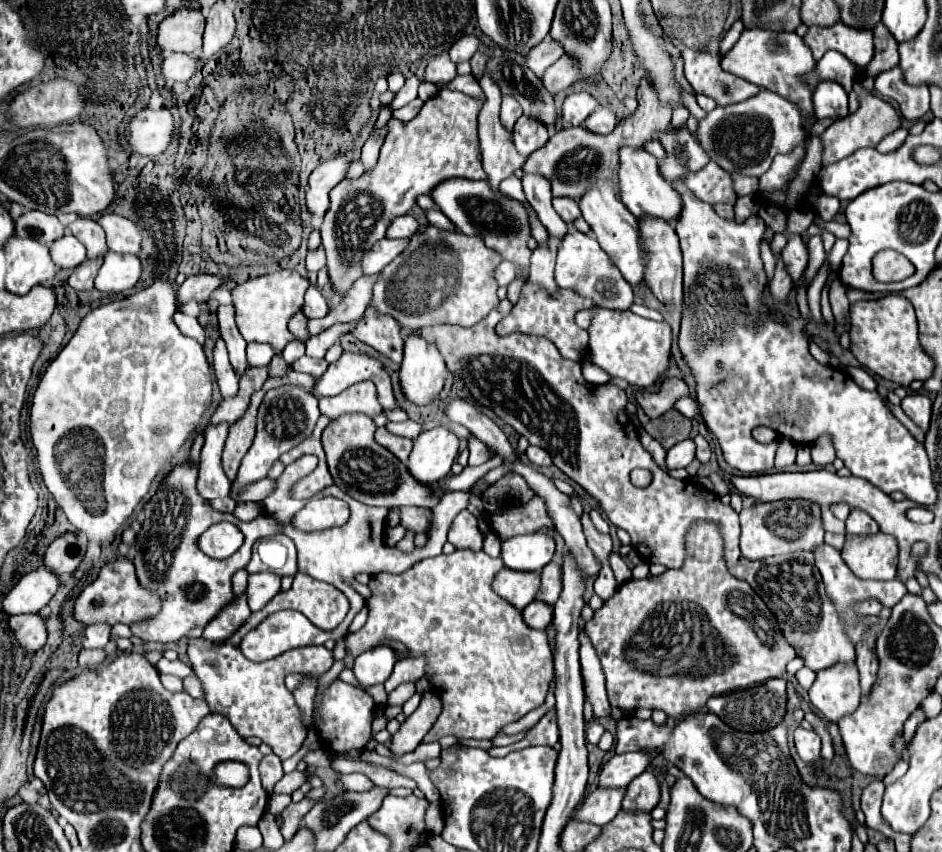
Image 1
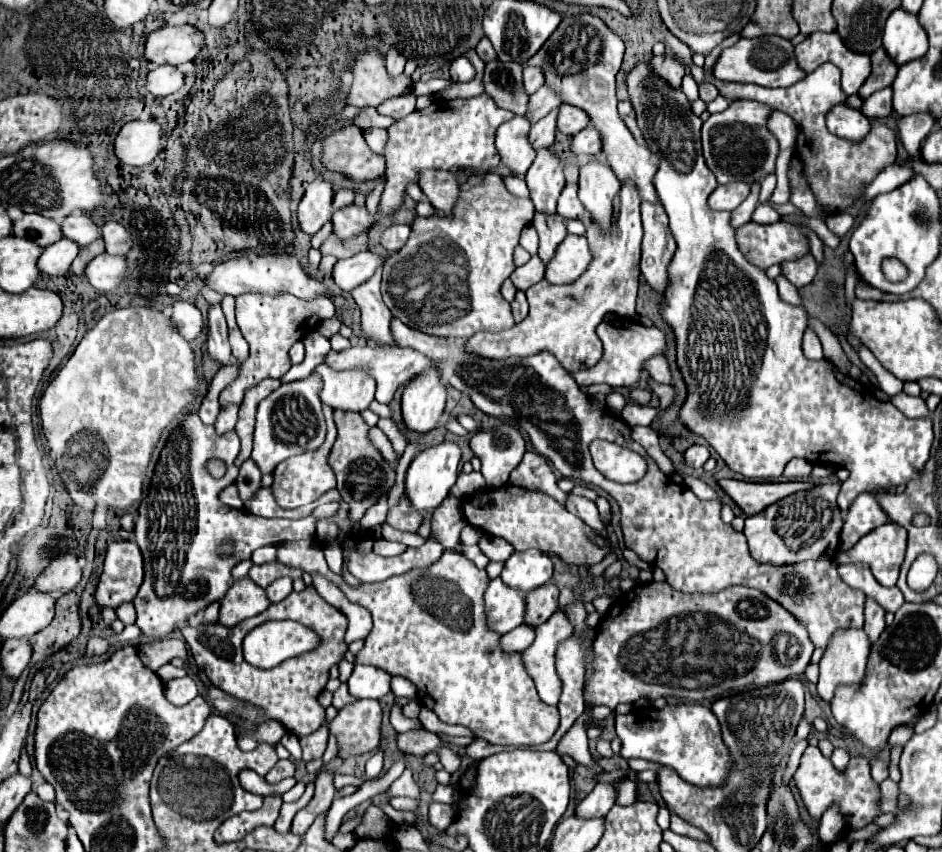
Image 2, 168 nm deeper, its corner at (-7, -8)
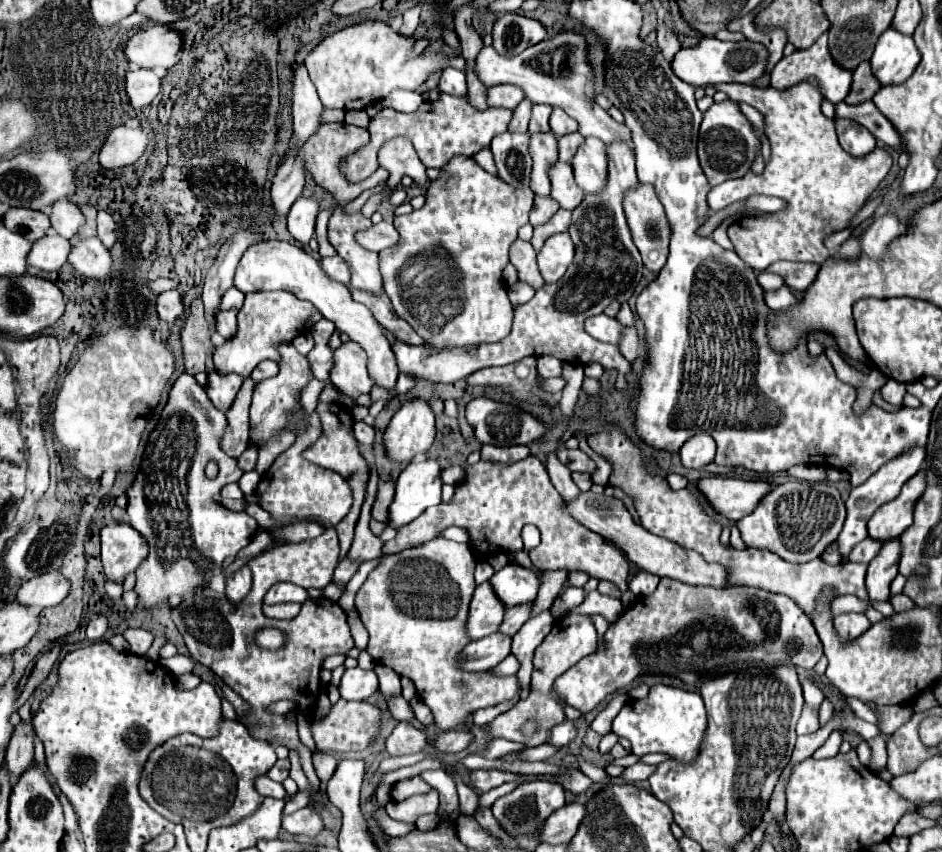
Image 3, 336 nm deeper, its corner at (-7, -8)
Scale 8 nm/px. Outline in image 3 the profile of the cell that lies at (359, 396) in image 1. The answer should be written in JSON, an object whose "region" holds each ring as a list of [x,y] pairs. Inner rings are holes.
{"region":[[[343,342],[335,350],[329,378],[339,390],[343,390],[351,398],[357,398],[359,392],[367,394],[373,388],[367,372],[367,356],[363,356],[359,344]]]}

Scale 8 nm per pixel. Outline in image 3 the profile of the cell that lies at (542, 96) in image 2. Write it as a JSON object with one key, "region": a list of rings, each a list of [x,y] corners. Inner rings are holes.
{"region":[[[523,100],[515,110],[513,110],[513,118],[509,122],[509,132],[527,132],[527,124],[529,124],[529,116],[531,116],[531,102]]]}

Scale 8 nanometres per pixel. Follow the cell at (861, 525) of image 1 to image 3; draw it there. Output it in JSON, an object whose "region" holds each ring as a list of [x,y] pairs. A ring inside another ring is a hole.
{"region":[[[915,446],[915,448],[911,448],[911,450],[907,450],[907,452],[899,454],[899,456],[895,456],[895,460],[889,460],[887,464],[883,464],[865,484],[861,484],[861,486],[857,486],[857,488],[851,490],[851,494],[849,494],[849,498],[847,498],[847,502],[845,502],[845,506],[847,506],[847,520],[845,520],[845,526],[843,526],[843,530],[841,530],[841,534],[839,534],[839,540],[837,540],[843,556],[847,556],[847,554],[851,552],[851,548],[853,548],[859,540],[863,540],[863,538],[867,536],[867,522],[869,522],[871,514],[873,514],[881,504],[893,500],[893,498],[899,494],[901,486],[903,486],[911,476],[915,476],[915,474],[921,470],[923,460],[925,460],[925,448],[923,448],[923,446]]]}

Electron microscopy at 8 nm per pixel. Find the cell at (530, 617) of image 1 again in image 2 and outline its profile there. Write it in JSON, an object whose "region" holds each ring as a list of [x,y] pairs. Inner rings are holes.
{"region":[[[521,624],[515,630],[501,636],[501,644],[507,652],[523,652],[527,650],[535,640],[535,628],[529,624]]]}

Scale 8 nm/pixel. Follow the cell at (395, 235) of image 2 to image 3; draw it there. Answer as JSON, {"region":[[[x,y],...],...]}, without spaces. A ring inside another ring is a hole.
{"region":[[[379,222],[379,224],[373,224],[371,228],[363,230],[363,232],[357,232],[355,240],[363,248],[367,248],[367,250],[381,252],[383,248],[389,248],[389,246],[397,244],[399,242],[399,234],[397,234],[397,230],[395,230],[393,224]]]}

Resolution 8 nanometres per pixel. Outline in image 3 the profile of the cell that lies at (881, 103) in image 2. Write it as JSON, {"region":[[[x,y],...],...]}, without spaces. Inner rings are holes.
{"region":[[[839,102],[839,104],[835,104],[835,118],[855,120],[863,128],[867,128],[883,144],[887,144],[891,148],[899,148],[895,128],[891,128],[891,122],[871,102],[863,102],[863,104],[855,106],[855,108],[851,108],[849,104]]]}

